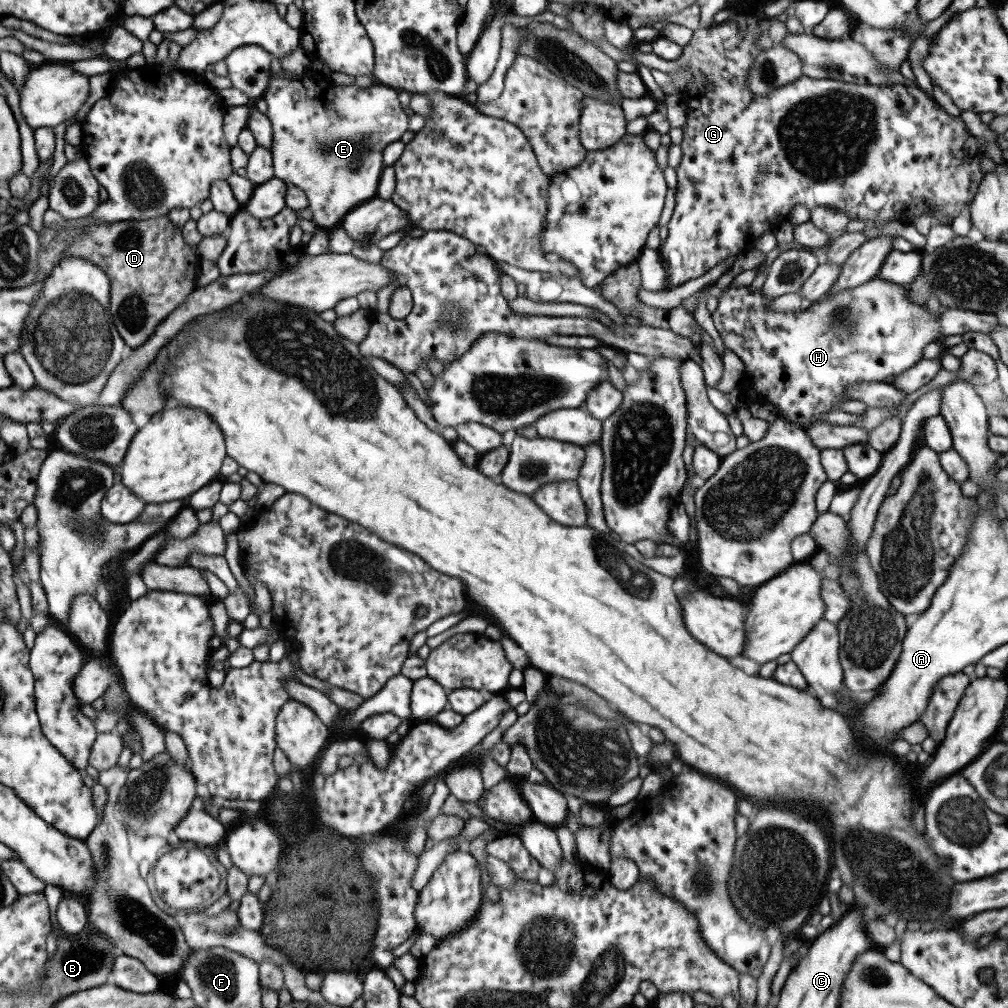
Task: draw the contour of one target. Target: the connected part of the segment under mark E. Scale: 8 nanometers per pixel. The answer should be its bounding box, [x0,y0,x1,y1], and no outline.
[261,71,408,230]

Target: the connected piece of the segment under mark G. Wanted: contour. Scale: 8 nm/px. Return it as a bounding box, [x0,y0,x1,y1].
[628,14,985,287]

